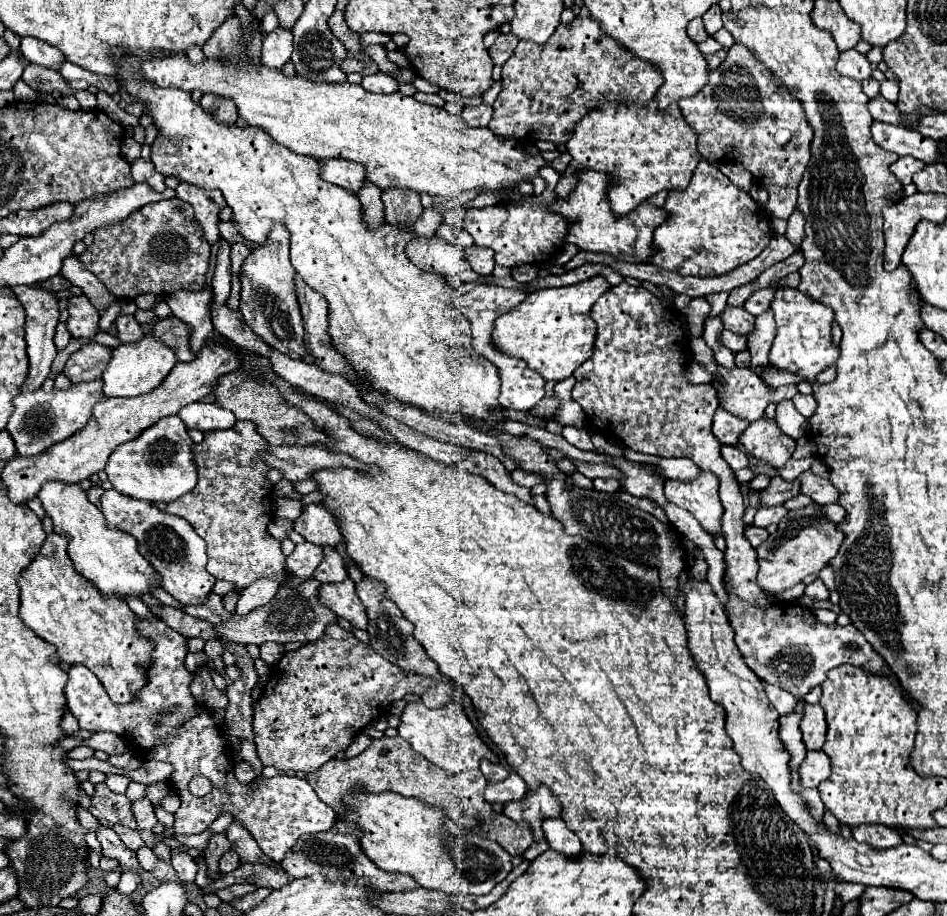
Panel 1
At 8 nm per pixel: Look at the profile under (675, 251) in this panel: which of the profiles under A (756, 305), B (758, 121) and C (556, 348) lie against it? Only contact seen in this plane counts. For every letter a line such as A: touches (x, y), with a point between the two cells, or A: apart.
A: apart
B: touches (710, 161)
C: apart

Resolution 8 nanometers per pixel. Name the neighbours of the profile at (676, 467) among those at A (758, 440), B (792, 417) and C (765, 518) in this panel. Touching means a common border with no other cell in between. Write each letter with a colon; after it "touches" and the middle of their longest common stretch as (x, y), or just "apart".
A: apart
B: apart
C: apart

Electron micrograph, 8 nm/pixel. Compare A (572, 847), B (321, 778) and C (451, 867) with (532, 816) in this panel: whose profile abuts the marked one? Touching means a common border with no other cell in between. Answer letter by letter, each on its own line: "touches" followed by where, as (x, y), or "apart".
A: touches (546, 818)
B: touches (519, 821)
C: apart

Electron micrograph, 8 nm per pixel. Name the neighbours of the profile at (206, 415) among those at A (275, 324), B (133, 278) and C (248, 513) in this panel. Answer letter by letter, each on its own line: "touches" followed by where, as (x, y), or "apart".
A: apart
B: apart
C: touches (221, 429)

